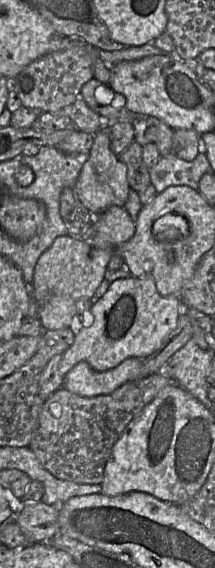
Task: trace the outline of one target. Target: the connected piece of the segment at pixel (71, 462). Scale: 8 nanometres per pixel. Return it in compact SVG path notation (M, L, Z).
M159 373L128 382L110 394L81 397L60 388L45 400L29 448L41 465L61 480L101 484L116 441L164 387L178 385Z

